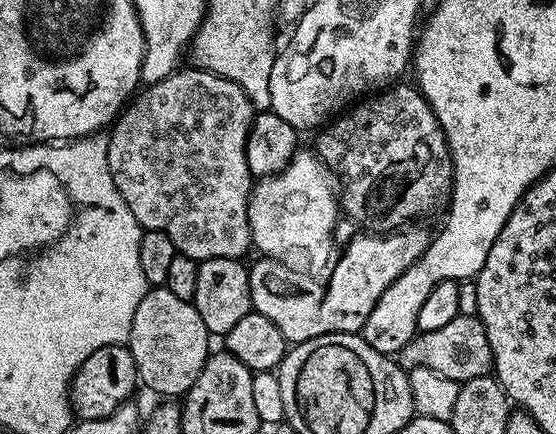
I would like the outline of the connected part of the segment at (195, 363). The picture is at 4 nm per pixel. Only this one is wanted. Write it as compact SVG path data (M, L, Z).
M153 286L135 309L135 318L131 318L127 346L131 350L131 358L135 358L138 381L144 387L146 384L161 398L181 398L191 390L205 360L211 355L209 340L211 334L207 326L203 326L203 318L199 318L199 310L195 310L193 303L175 298L169 288Z

